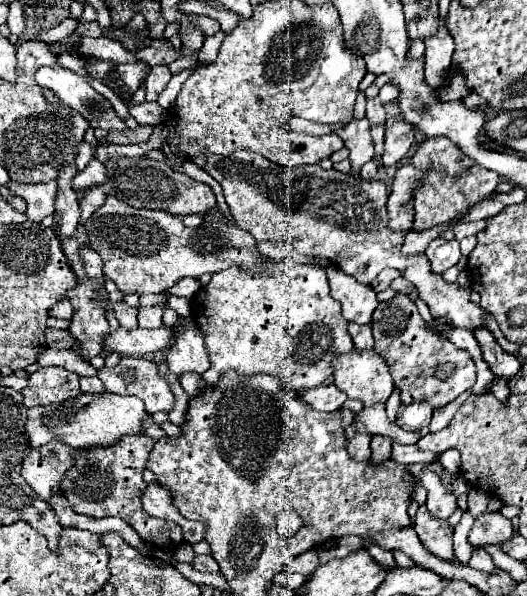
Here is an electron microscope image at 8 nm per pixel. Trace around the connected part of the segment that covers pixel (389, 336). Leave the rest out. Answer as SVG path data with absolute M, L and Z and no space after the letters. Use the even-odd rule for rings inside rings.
M396 294L392 300L378 304L372 316L372 332L376 340L374 350L390 366L394 384L400 386L402 402L426 400L434 408L440 408L452 402L464 390L472 388L472 384L476 382L476 368L470 354L466 350L456 348L446 338L438 334L430 334L424 326L422 316L416 310L416 304L406 294ZM448 362L456 364L456 370L446 382L438 382L438 378L434 378L434 370L438 370L438 366Z

